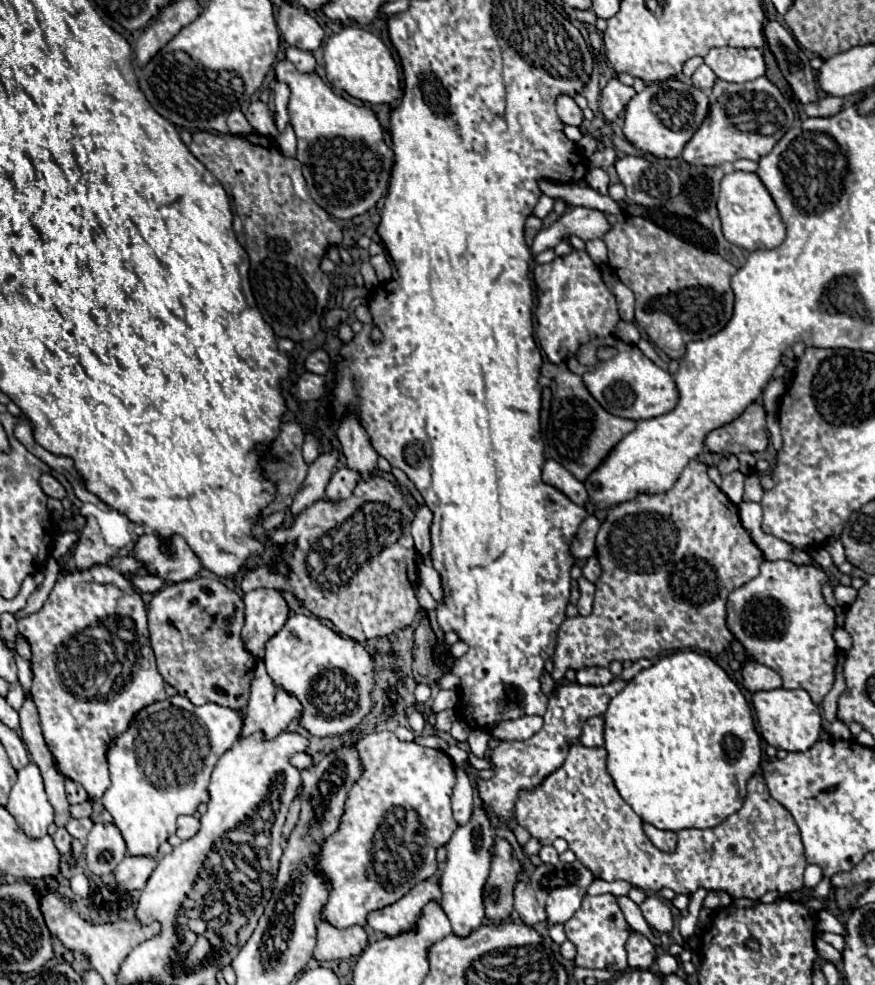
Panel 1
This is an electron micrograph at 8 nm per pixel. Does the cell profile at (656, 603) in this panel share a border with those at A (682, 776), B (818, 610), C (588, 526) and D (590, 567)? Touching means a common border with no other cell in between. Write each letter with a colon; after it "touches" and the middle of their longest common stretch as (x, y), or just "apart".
A: touches (691, 649)
B: touches (729, 596)
C: touches (595, 537)
D: touches (600, 567)

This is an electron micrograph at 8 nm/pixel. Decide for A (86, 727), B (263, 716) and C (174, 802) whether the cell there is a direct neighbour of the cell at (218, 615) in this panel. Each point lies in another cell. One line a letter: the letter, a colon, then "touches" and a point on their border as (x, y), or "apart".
A: touches (151, 646)
B: touches (250, 687)
C: touches (206, 703)

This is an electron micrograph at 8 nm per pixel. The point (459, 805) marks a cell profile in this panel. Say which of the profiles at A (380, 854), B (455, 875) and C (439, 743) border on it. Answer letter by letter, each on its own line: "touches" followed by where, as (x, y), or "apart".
A: touches (451, 796)
B: touches (468, 819)
C: apart

